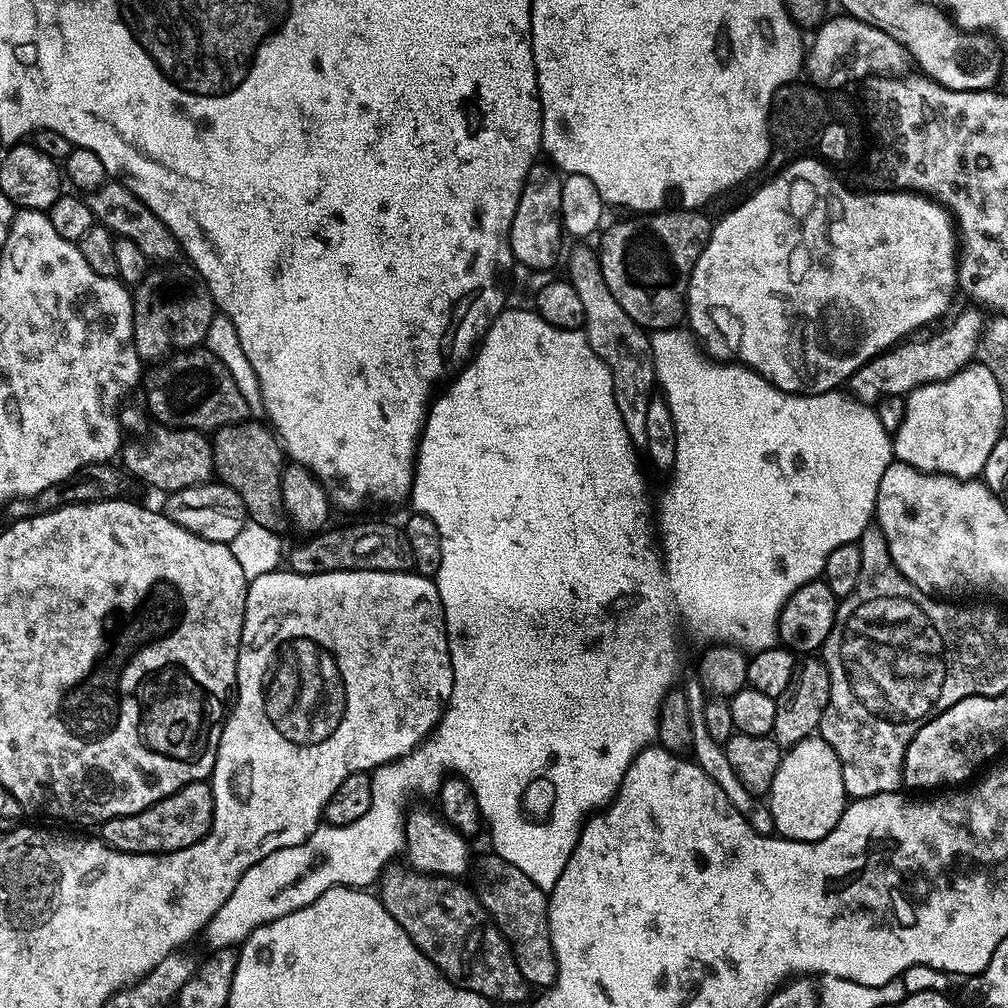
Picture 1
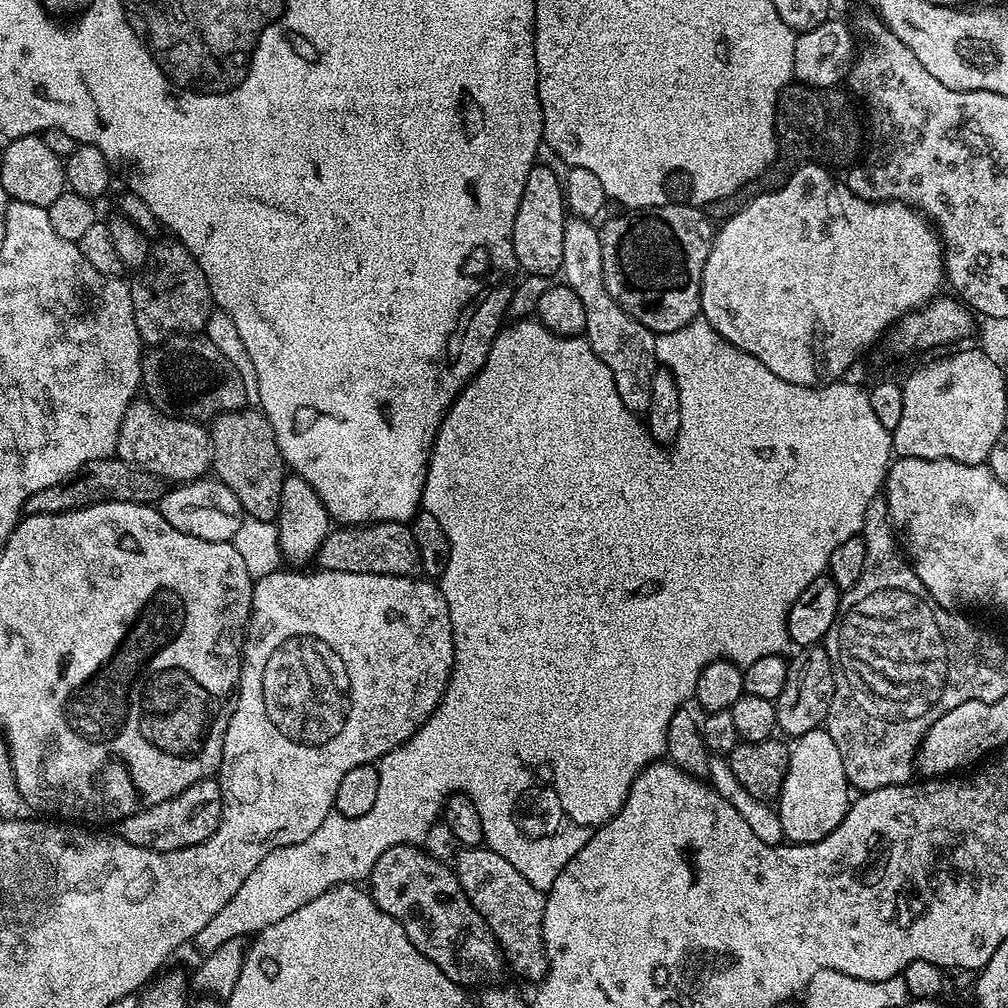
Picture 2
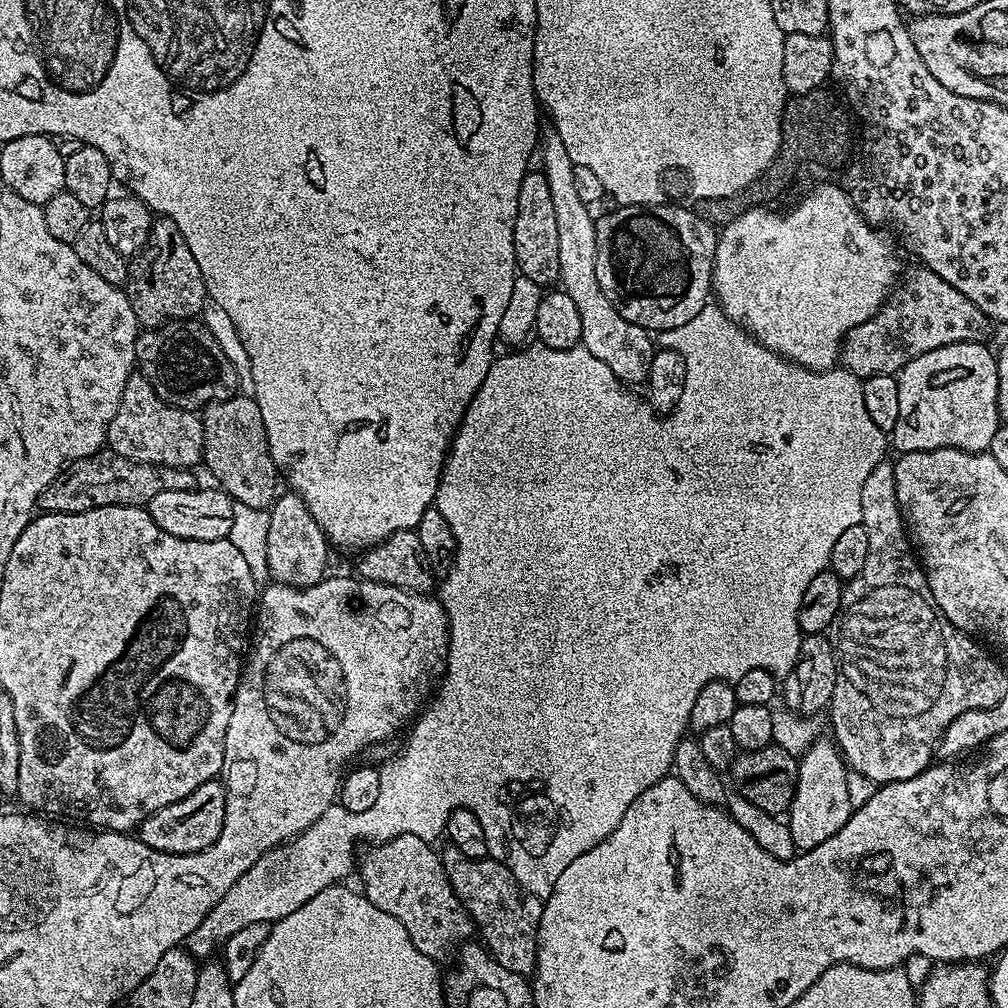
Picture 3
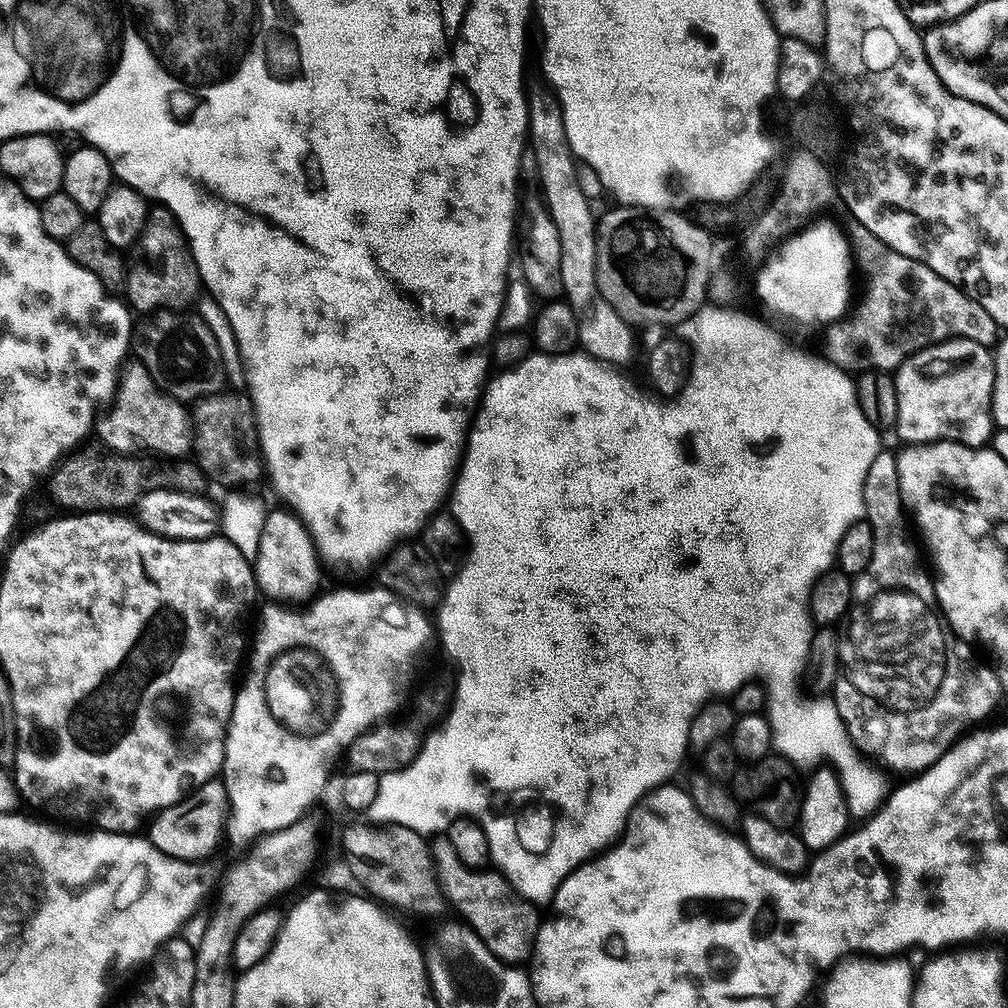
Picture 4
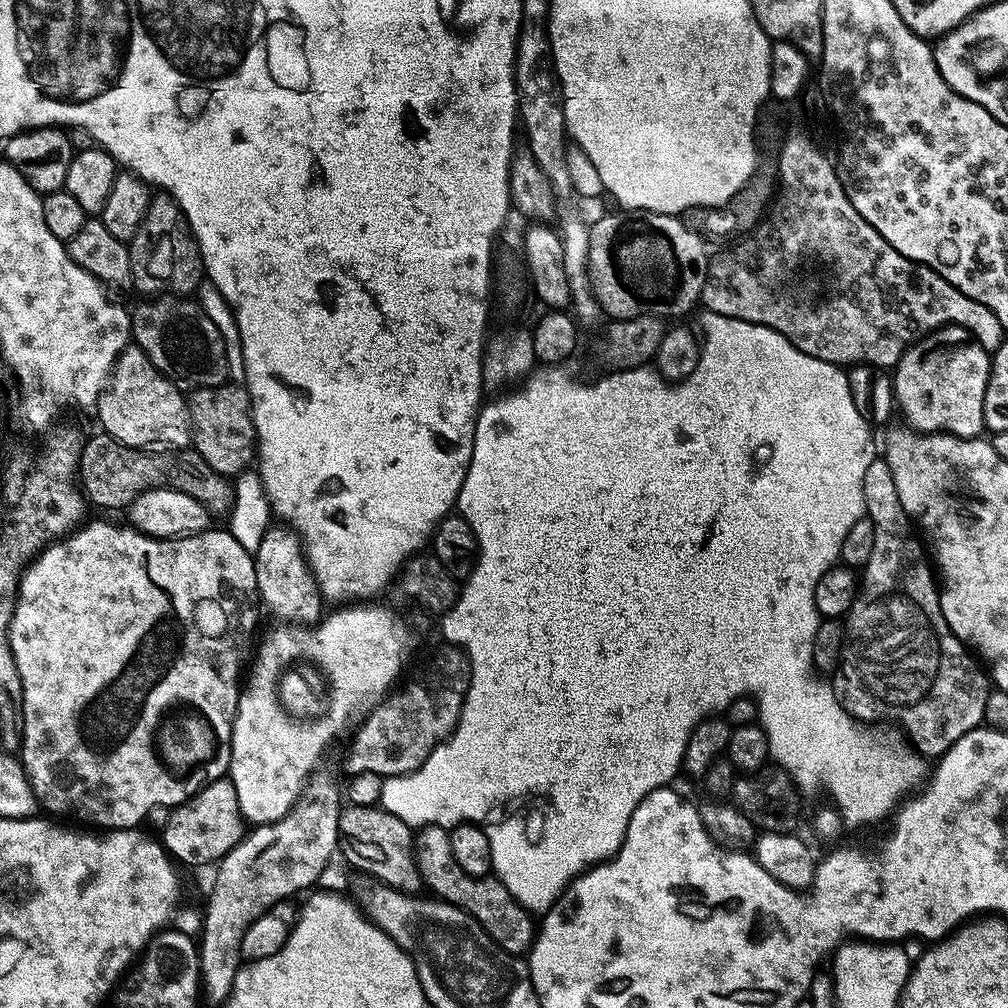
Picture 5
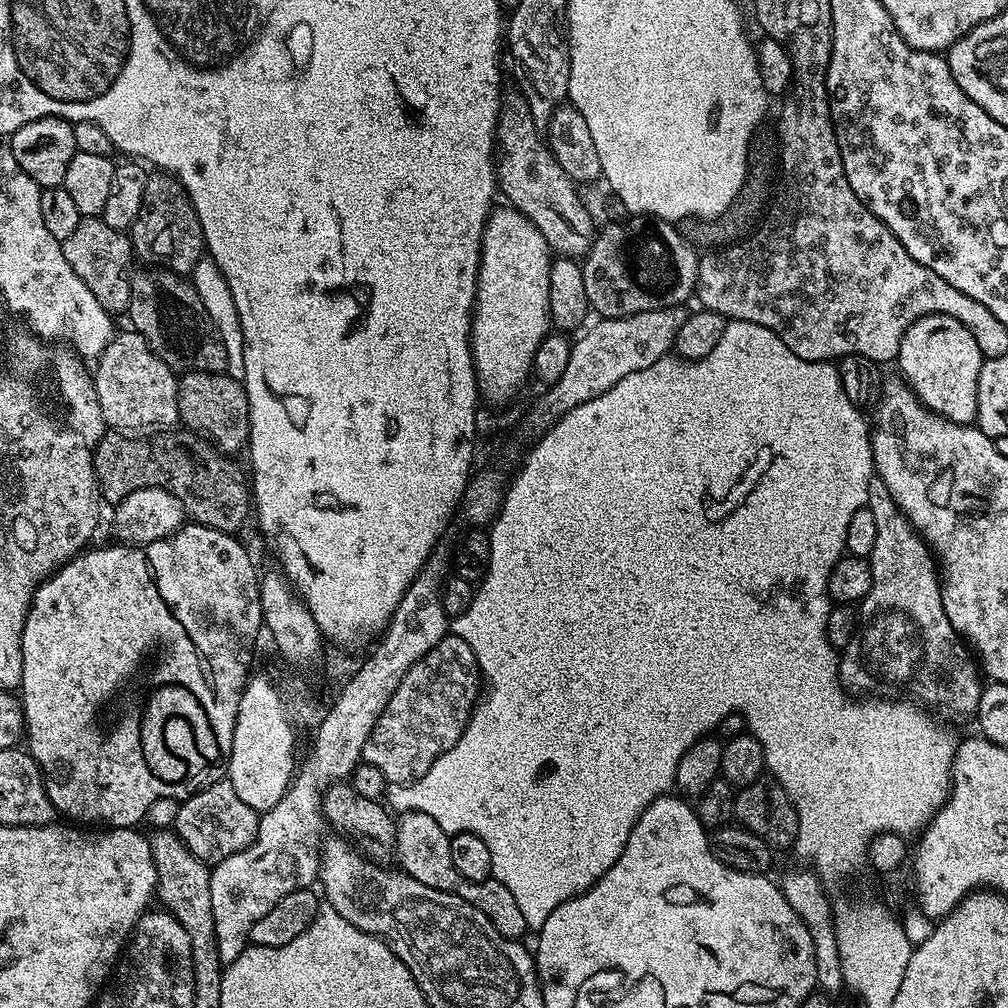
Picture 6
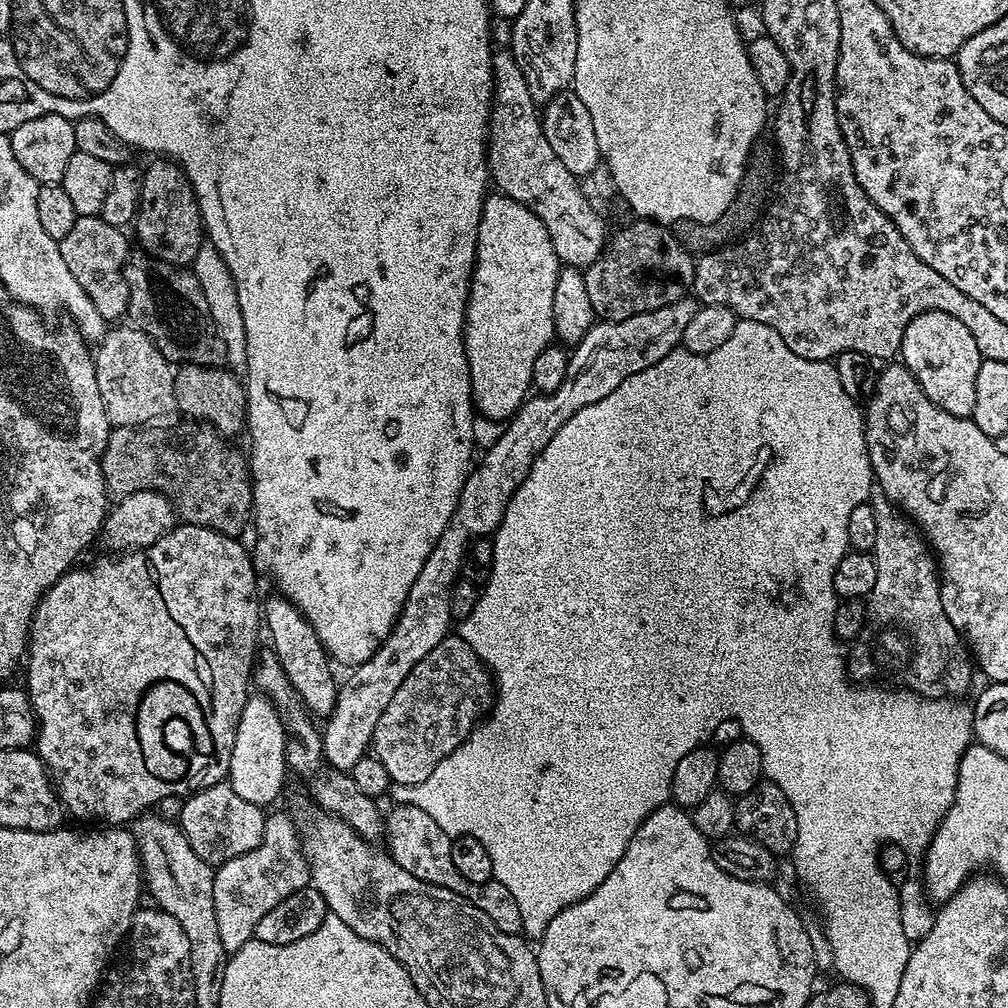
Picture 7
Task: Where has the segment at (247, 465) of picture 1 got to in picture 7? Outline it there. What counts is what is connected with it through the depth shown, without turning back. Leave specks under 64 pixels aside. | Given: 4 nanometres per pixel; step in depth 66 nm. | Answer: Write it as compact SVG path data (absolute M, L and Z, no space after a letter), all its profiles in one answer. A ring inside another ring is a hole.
M186 364L177 367L174 372L174 394L176 395L176 408L184 411L189 421L199 422L219 432L225 438L233 438L246 428L248 414L248 397L245 385L239 375L233 374L227 367L204 368L200 364Z

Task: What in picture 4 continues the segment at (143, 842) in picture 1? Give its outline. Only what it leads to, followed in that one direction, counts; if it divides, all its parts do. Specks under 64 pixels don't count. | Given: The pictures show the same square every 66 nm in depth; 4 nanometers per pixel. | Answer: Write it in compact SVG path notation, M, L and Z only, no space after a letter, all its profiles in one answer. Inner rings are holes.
M213 778L207 780L205 784L198 788L193 788L183 800L170 805L169 808L163 809L159 814L151 817L147 839L151 840L162 854L166 854L171 860L187 860L189 862L201 862L220 844L220 839L225 839L226 829L229 827L230 807L228 800L228 791L224 785L223 779Z

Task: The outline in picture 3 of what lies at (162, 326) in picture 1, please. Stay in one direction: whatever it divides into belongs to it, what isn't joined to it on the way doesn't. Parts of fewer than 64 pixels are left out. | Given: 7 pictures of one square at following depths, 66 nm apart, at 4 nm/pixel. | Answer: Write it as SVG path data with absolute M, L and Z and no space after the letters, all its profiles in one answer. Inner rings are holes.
M157 215L153 219L147 248L129 263L126 291L137 325L148 330L155 330L170 320L190 320L203 313L208 300L208 287L204 284L202 270L198 270L198 262L194 262L194 254L190 254L190 246L186 246L186 238L182 238L182 230L178 230L178 222L169 216Z

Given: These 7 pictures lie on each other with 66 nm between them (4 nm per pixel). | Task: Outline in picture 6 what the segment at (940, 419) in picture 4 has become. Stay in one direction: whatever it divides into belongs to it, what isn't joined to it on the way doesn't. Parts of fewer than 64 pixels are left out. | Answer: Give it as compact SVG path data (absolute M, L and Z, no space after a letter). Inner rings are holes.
M924 316L914 322L906 330L900 343L898 365L903 383L911 388L913 394L919 398L921 404L937 416L955 424L971 425L976 418L978 410L978 374L984 365L985 356L978 350L978 342L962 322L953 316Z

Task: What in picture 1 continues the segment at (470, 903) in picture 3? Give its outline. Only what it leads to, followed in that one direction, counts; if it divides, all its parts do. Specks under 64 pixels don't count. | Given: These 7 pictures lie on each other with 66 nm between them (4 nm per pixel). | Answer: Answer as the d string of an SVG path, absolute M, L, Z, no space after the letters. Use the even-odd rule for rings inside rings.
M487 854L475 861L476 884L474 891L480 897L480 904L496 923L518 962L518 970L537 989L547 990L556 981L556 951L550 942L548 929L548 897L541 885L532 881L531 876L522 874L518 866L510 866L508 860L499 854Z

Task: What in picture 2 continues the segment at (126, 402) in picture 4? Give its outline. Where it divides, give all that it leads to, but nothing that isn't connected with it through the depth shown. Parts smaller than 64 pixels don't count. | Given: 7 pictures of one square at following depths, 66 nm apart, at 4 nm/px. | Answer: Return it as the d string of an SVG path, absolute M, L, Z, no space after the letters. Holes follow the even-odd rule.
M137 399L126 410L118 430L115 455L142 471L179 486L207 477L212 466L212 433L203 423L167 416L147 399Z

